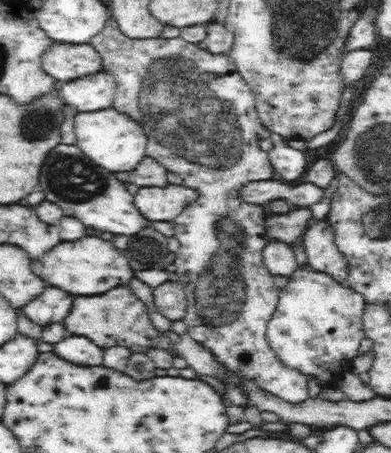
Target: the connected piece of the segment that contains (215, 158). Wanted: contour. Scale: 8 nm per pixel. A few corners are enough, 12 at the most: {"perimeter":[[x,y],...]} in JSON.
{"perimeter":[[90,40],[146,156],[197,200],[172,221],[186,333],[289,403],[255,95],[228,54]]}

